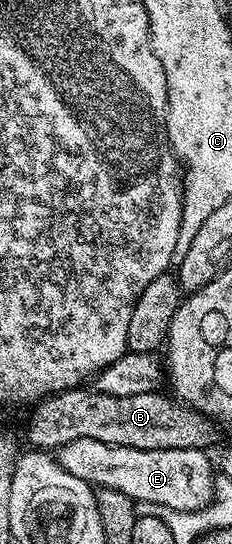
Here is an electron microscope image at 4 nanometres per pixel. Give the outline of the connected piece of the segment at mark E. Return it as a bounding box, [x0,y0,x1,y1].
[55,439,215,515]

